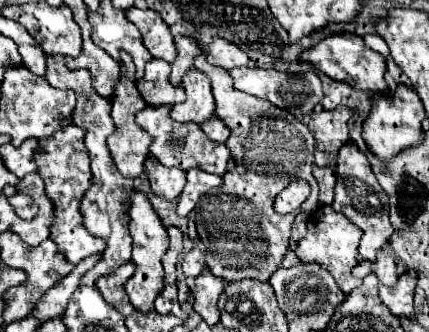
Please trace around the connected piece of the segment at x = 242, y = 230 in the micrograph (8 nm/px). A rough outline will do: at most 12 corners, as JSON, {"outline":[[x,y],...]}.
{"outline":[[211,80],[237,166],[195,206],[211,274],[269,282],[295,213],[291,180],[319,207],[313,134],[293,114]]}

